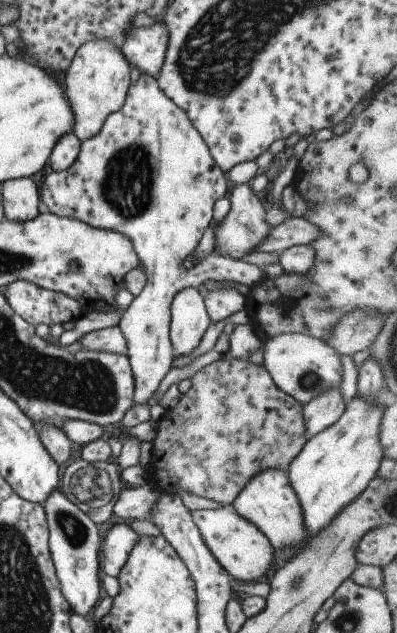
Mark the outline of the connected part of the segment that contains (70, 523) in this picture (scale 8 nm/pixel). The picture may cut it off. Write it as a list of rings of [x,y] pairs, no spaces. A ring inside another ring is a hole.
[[[62,489],[53,491],[42,506],[47,516],[50,550],[61,585],[61,593],[69,603],[72,613],[88,617],[101,600],[99,598],[99,529],[85,512],[69,500]]]

